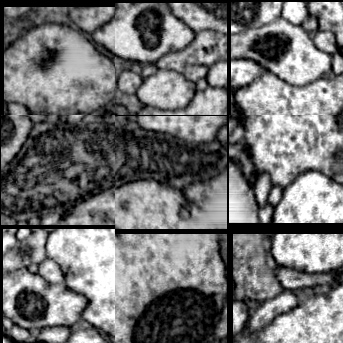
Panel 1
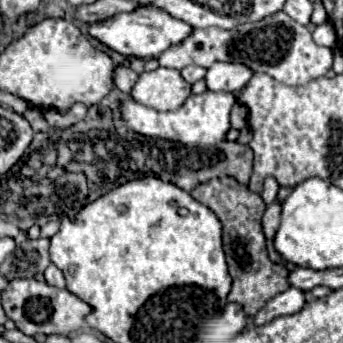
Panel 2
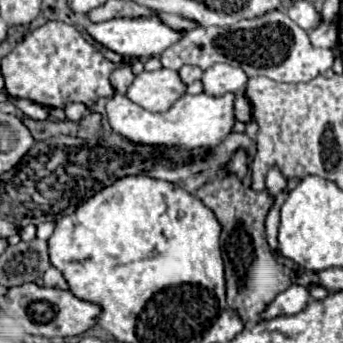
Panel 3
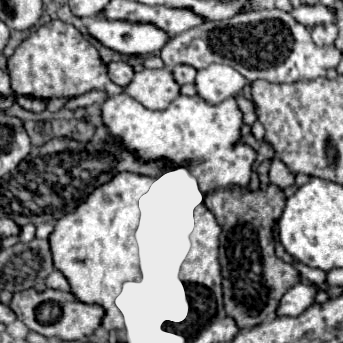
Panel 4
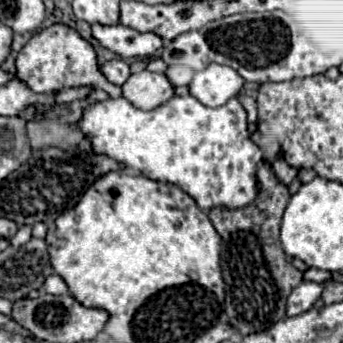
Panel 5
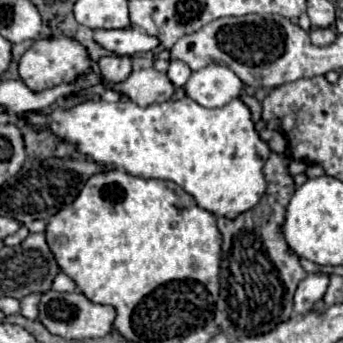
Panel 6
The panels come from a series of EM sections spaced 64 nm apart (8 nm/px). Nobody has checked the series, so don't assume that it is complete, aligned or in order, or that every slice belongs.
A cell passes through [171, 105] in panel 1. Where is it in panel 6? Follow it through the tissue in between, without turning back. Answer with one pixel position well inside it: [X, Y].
[145, 87]

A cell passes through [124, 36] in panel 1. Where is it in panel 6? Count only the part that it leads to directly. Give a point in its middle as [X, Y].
[124, 42]

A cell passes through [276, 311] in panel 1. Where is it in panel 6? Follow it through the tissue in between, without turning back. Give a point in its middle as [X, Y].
[313, 290]

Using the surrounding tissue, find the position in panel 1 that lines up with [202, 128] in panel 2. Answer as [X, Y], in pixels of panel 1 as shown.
[200, 126]

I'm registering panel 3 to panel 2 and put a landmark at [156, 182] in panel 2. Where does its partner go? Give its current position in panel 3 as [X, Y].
[154, 182]

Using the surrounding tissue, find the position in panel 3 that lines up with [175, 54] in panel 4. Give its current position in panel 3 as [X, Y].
[177, 55]

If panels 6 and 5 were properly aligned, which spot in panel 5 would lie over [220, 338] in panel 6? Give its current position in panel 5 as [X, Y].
[227, 339]

